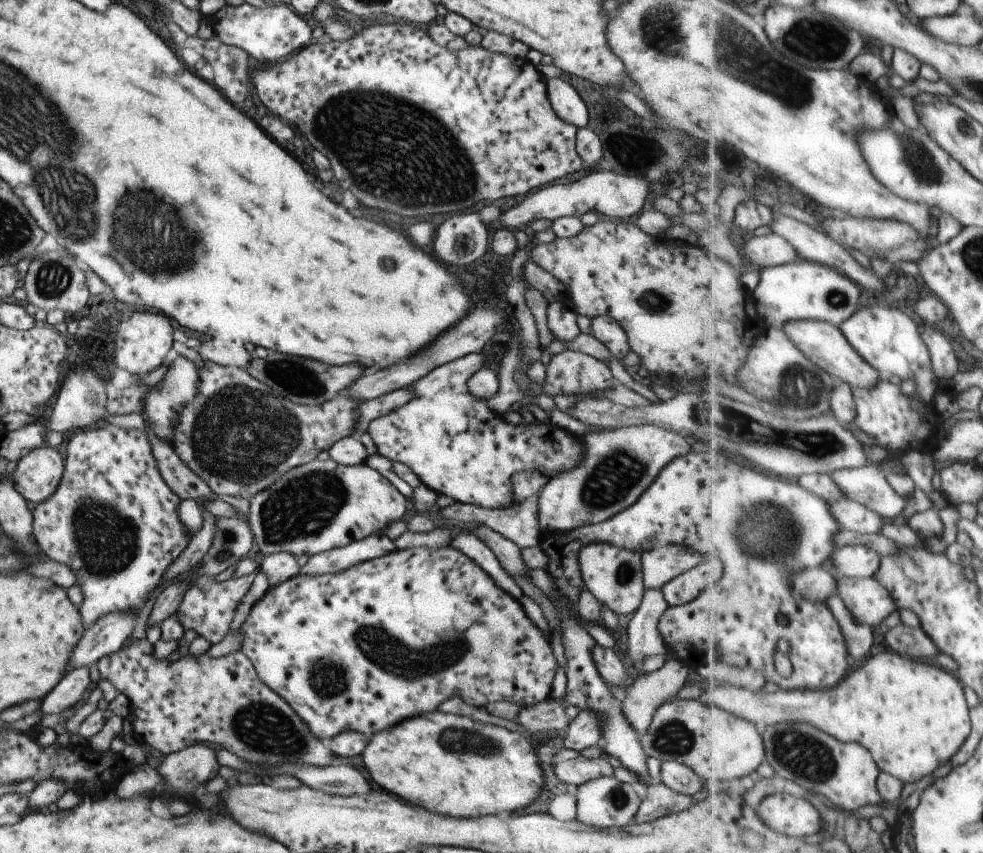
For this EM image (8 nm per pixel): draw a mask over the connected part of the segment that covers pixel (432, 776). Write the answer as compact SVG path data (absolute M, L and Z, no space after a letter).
M432 710L372 734L361 758L373 782L429 812L473 818L525 808L540 795L545 774L529 742L513 728Z

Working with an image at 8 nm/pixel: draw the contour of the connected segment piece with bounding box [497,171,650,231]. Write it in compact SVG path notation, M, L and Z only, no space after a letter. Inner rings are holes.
M595 171L570 183L557 182L529 193L521 203L509 210L501 210L497 217L502 226L517 230L527 222L543 218L553 221L561 216L581 216L585 212L595 212L599 217L610 219L629 219L636 216L647 206L649 183L641 177L630 177L611 171Z

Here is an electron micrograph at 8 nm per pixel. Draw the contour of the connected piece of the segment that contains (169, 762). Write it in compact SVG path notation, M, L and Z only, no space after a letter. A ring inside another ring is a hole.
M195 743L165 755L155 770L165 778L165 783L169 786L165 794L177 792L181 796L189 796L193 794L193 788L213 778L219 766L213 749Z

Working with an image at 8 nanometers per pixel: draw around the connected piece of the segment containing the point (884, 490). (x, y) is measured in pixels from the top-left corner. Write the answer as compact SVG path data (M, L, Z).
M873 463L859 468L841 469L830 475L848 499L864 504L888 522L895 522L905 510L905 500L887 482L886 473L881 465Z

